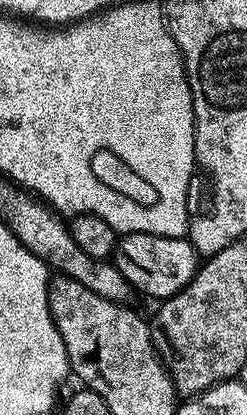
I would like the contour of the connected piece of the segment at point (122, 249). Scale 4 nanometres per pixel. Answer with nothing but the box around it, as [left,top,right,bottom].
[111,233,199,299]

